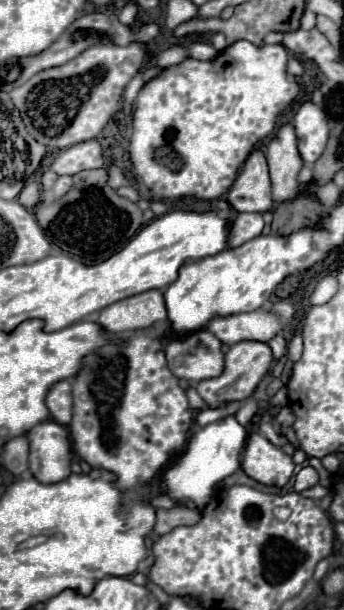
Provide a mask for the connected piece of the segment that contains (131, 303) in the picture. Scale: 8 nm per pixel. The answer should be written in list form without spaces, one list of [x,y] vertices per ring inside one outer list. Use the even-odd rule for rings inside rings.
[[[148,290],[114,302],[106,306],[98,316],[98,324],[102,324],[102,328],[112,334],[130,334],[136,330],[146,330],[160,320],[166,320],[166,308],[162,304],[160,290]]]

